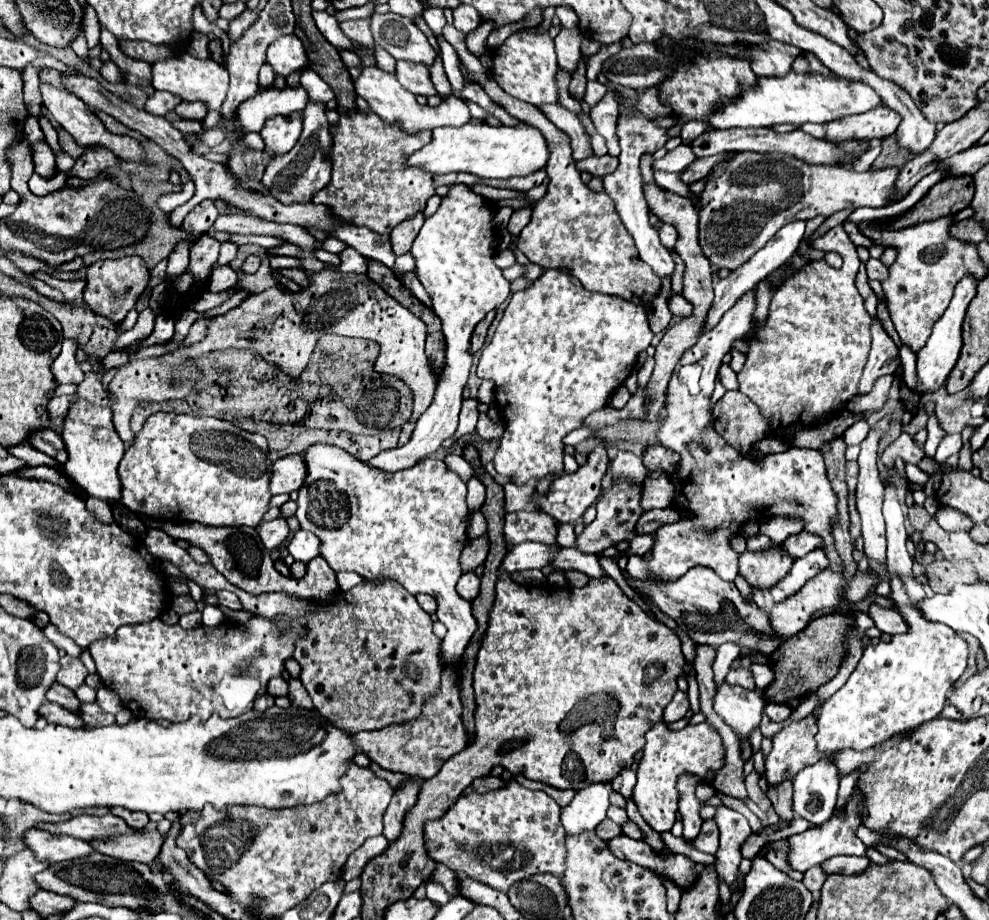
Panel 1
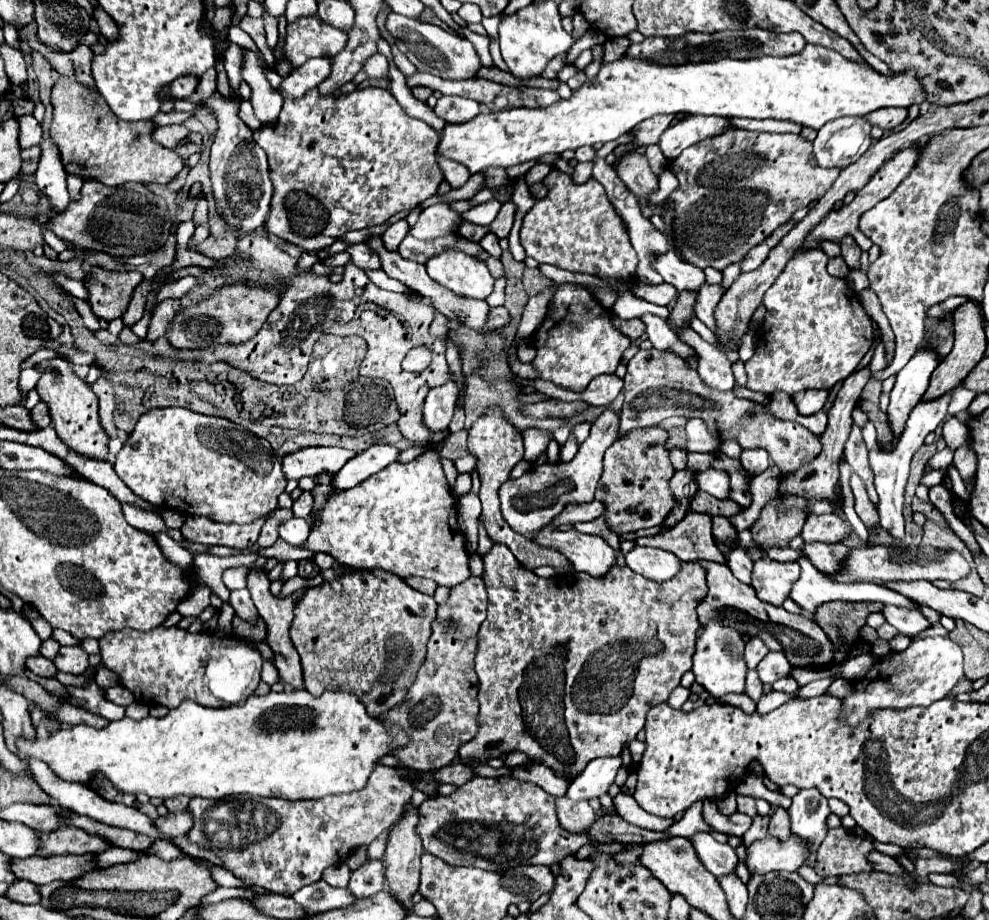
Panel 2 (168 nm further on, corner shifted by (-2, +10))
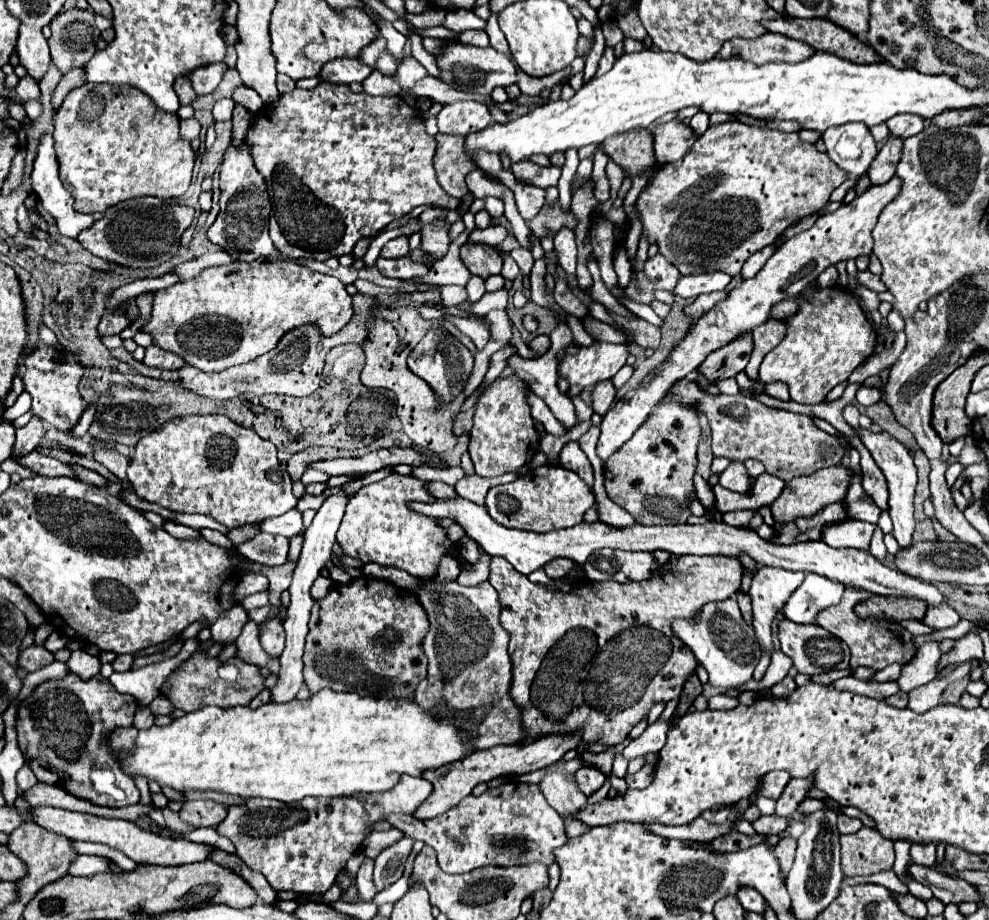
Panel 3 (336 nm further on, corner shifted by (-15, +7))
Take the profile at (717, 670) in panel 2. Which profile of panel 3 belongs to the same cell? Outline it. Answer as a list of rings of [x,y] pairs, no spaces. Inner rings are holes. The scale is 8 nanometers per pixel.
[[[735,597],[705,603],[691,619],[673,619],[671,629],[673,635],[679,637],[679,641],[683,641],[693,657],[705,667],[705,671],[709,673],[709,683],[713,687],[735,689],[753,677],[753,669],[759,663],[761,647],[755,639],[753,627],[749,627],[741,617]]]

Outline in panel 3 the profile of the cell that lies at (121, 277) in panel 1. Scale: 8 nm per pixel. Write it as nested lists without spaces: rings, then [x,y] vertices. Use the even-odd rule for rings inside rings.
[[[107,313],[101,317],[101,321],[97,325],[97,333],[99,333],[99,337],[119,335],[125,327],[127,327],[127,317],[123,317],[123,313]]]

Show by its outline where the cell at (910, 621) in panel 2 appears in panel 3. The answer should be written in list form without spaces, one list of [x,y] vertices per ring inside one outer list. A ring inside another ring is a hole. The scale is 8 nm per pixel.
[[[943,603],[943,605],[929,605],[923,623],[931,625],[935,629],[947,629],[947,627],[955,627],[959,623],[959,619],[961,619],[959,613],[951,605]]]

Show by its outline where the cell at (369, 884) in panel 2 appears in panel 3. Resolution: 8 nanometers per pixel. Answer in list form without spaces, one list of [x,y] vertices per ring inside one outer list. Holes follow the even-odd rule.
[[[403,837],[399,841],[395,841],[393,845],[385,847],[377,857],[375,857],[375,871],[373,871],[373,881],[377,891],[389,887],[391,883],[395,883],[403,871],[405,871],[405,863],[407,857],[411,853],[413,847],[413,839],[411,837]]]

